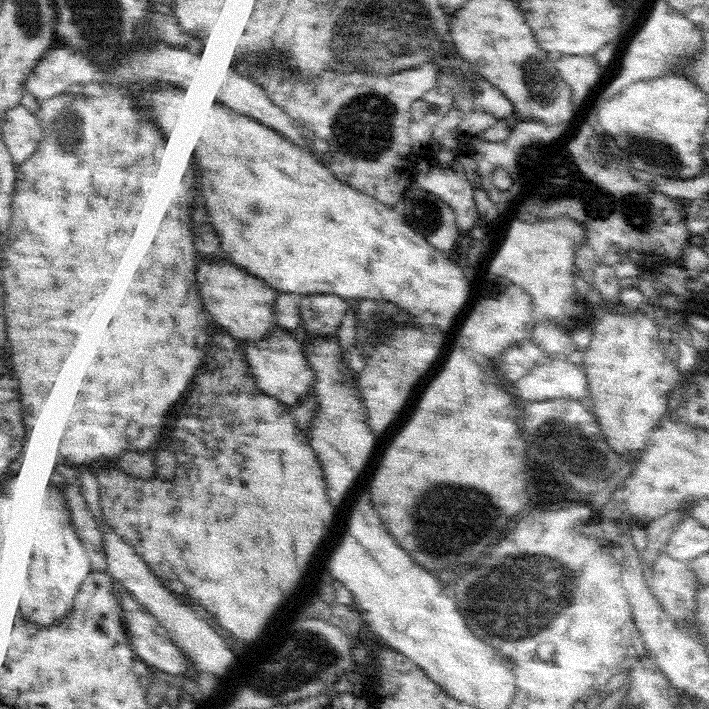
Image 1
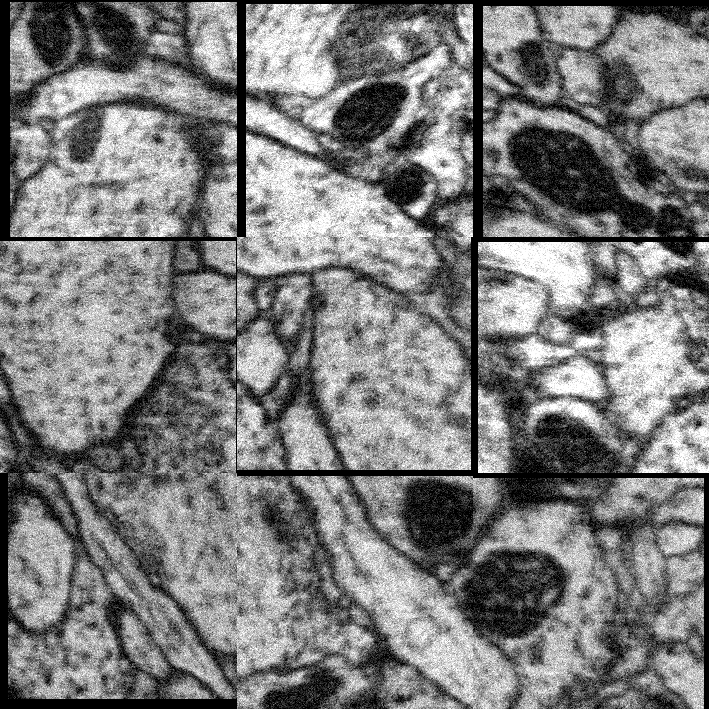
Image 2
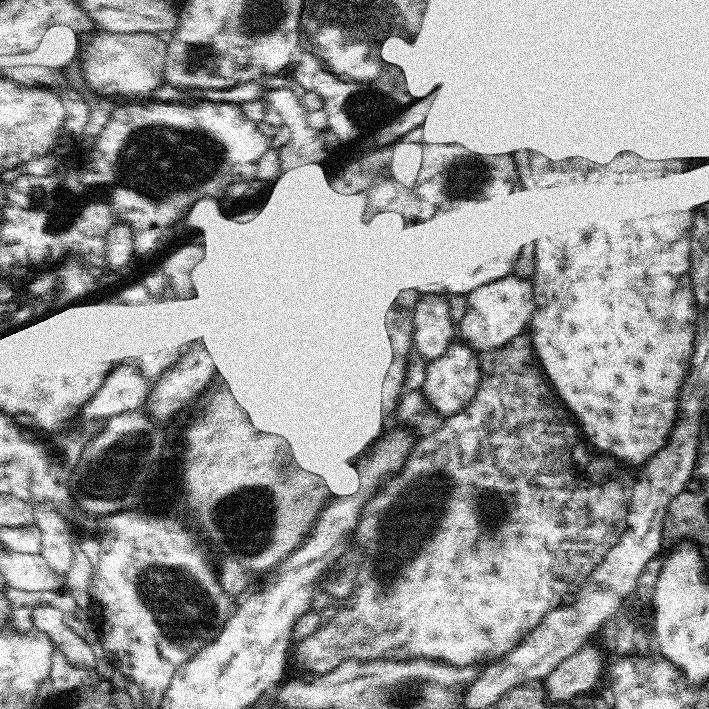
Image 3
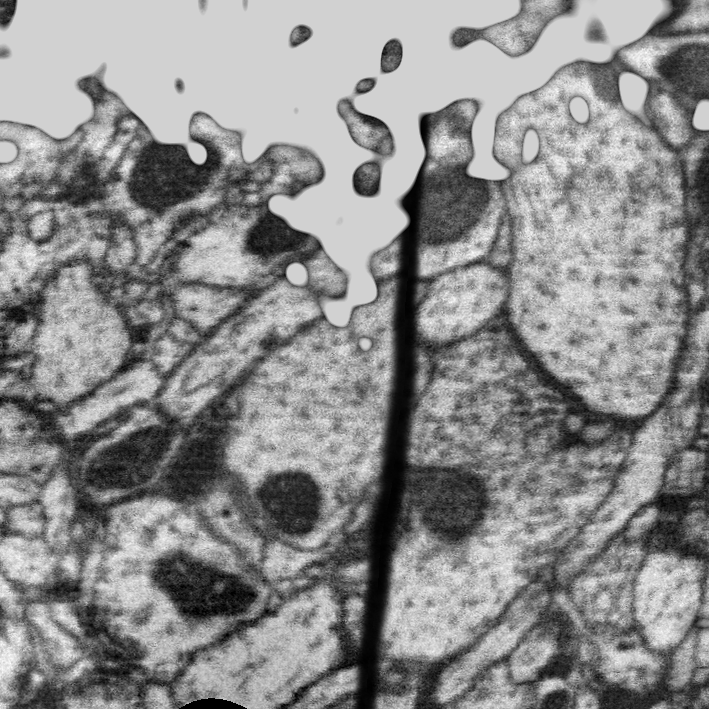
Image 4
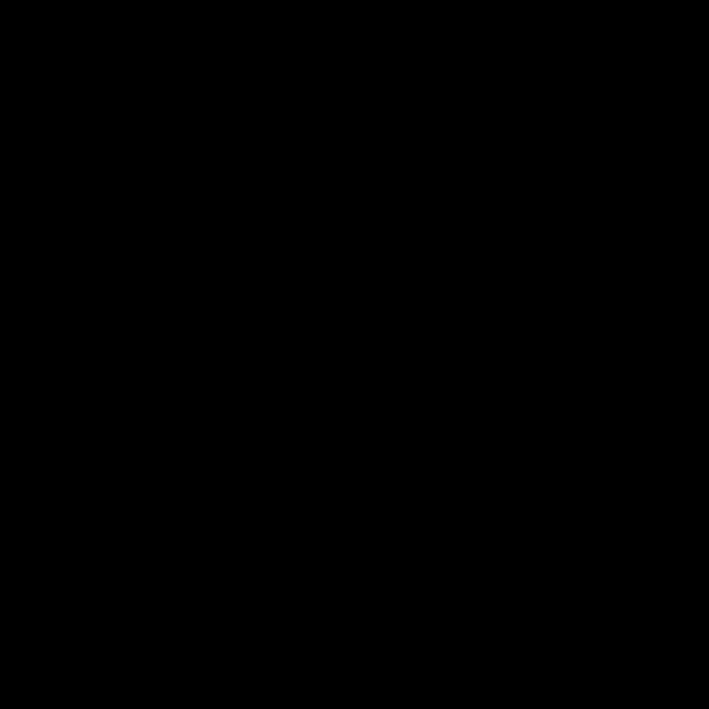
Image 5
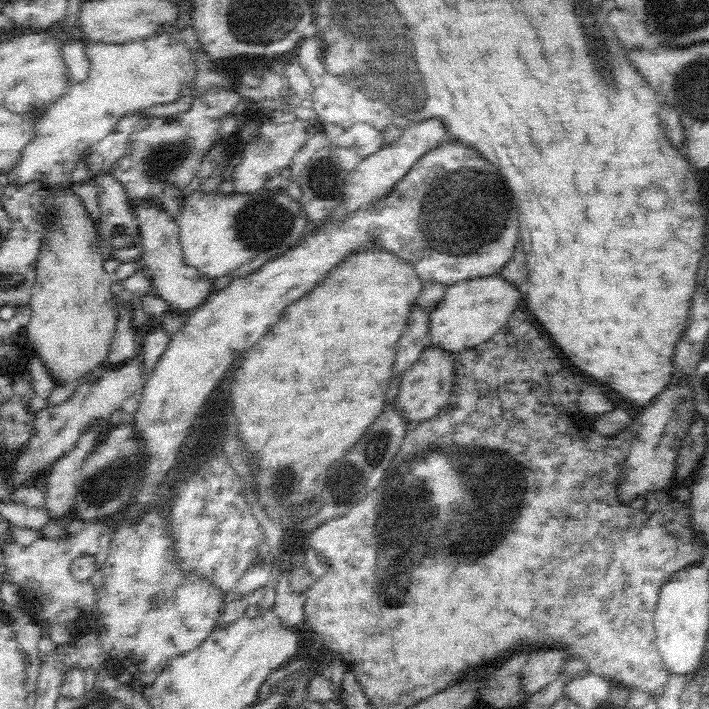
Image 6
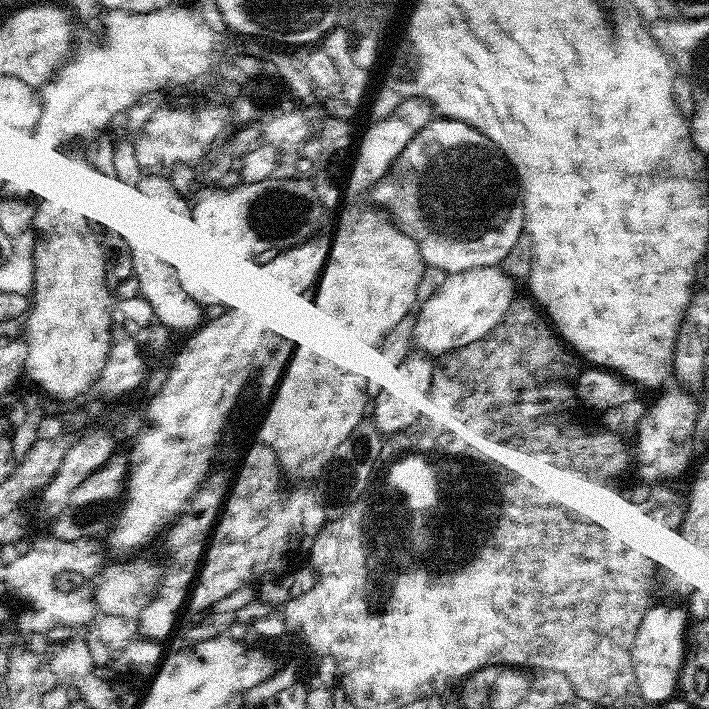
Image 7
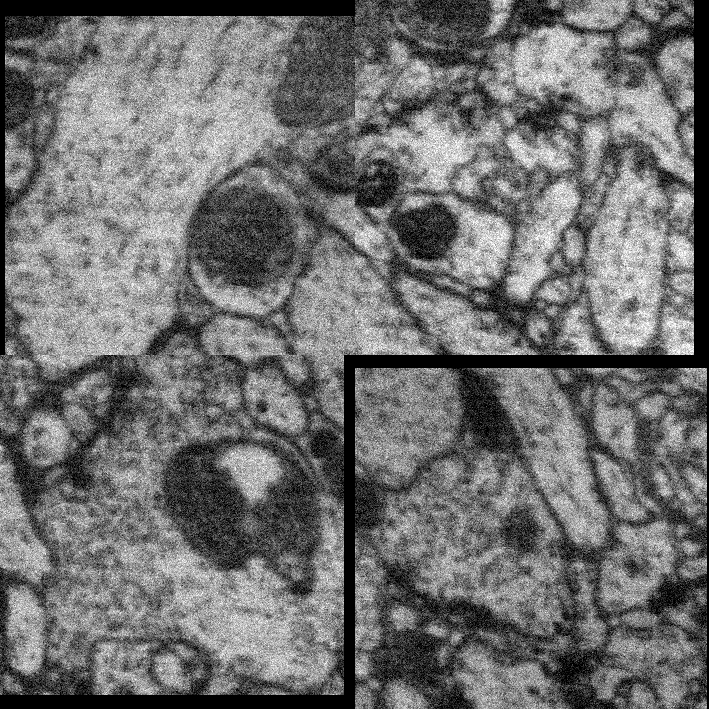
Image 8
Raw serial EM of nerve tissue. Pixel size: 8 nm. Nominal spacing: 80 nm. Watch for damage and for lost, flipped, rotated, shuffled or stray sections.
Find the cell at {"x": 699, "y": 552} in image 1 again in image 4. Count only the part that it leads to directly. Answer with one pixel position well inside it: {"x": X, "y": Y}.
{"x": 28, "y": 519}

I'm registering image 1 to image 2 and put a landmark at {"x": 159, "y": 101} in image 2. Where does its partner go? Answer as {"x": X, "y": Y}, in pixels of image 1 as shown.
{"x": 140, "y": 81}

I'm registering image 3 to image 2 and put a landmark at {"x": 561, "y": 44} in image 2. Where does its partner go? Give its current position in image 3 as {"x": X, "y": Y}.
{"x": 157, "y": 37}

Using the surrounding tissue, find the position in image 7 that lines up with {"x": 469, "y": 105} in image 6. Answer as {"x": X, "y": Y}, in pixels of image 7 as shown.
{"x": 467, "y": 77}

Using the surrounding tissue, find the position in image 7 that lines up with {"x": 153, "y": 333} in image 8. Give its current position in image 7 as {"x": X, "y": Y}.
{"x": 553, "y": 298}

